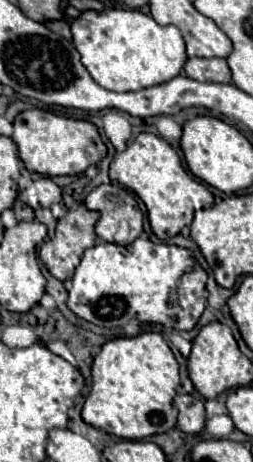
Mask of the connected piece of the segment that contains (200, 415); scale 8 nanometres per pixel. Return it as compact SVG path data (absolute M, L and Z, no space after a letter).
M177 395L175 405L179 409L179 423L177 427L183 433L199 433L205 427L205 407L203 401L195 399L193 395Z

